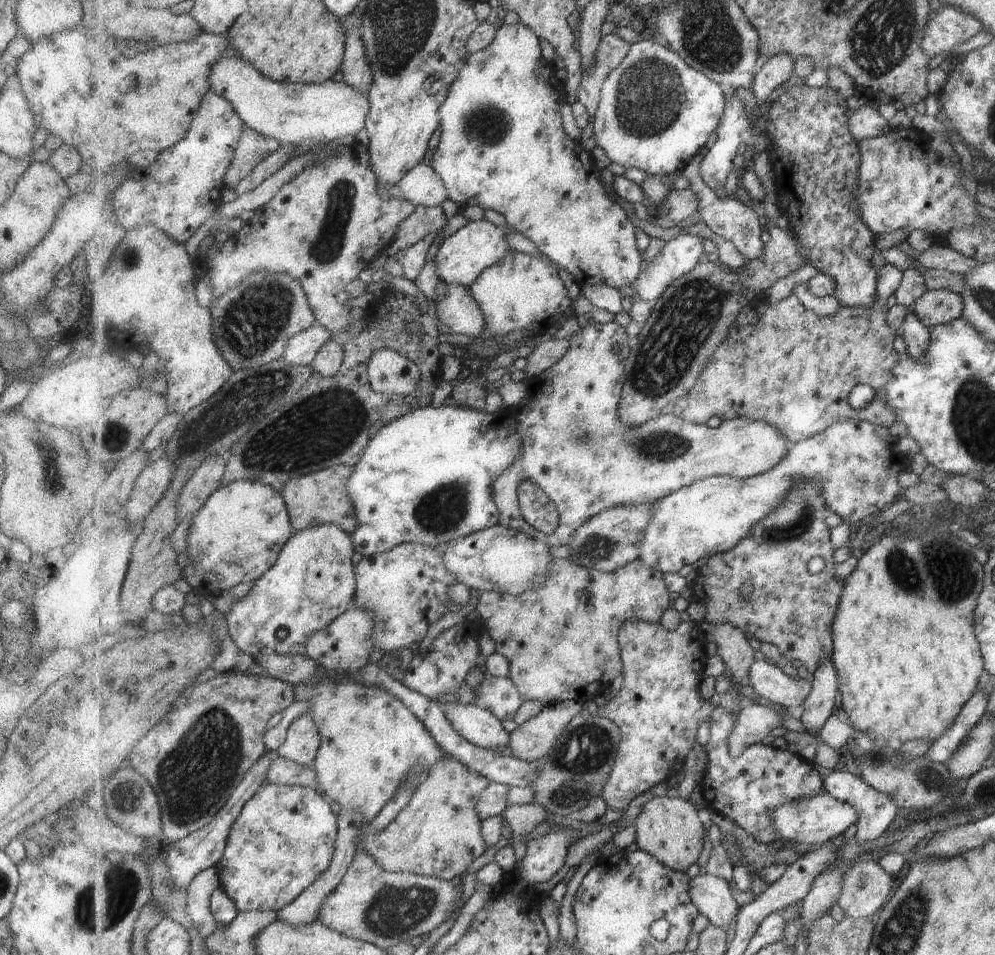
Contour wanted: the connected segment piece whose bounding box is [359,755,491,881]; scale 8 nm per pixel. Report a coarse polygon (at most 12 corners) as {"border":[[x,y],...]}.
{"border":[[453,755],[359,853],[453,880],[488,848],[491,780]]}

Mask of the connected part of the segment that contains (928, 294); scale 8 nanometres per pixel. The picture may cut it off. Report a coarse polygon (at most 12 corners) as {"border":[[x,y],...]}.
{"border":[[926,290],[910,312],[931,330],[962,316],[959,293]]}

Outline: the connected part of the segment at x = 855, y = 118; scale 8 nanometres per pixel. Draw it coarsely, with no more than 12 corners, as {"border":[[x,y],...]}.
{"border":[[868,105],[850,114],[857,142],[890,131],[885,118]]}

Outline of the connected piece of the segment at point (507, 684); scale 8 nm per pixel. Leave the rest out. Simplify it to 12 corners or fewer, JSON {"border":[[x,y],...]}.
{"border":[[487,674],[475,705],[518,720],[525,700],[510,676]]}

